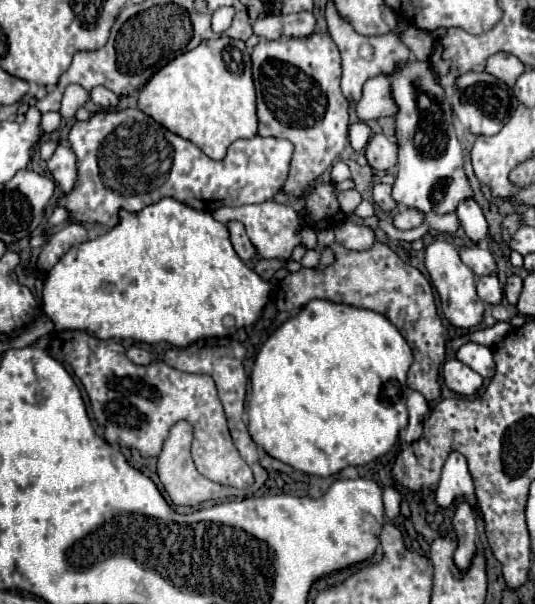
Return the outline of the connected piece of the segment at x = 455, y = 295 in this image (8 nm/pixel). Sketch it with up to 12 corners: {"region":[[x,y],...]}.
{"region":[[453,244],[425,248],[425,268],[455,328],[483,320],[475,274]]}

